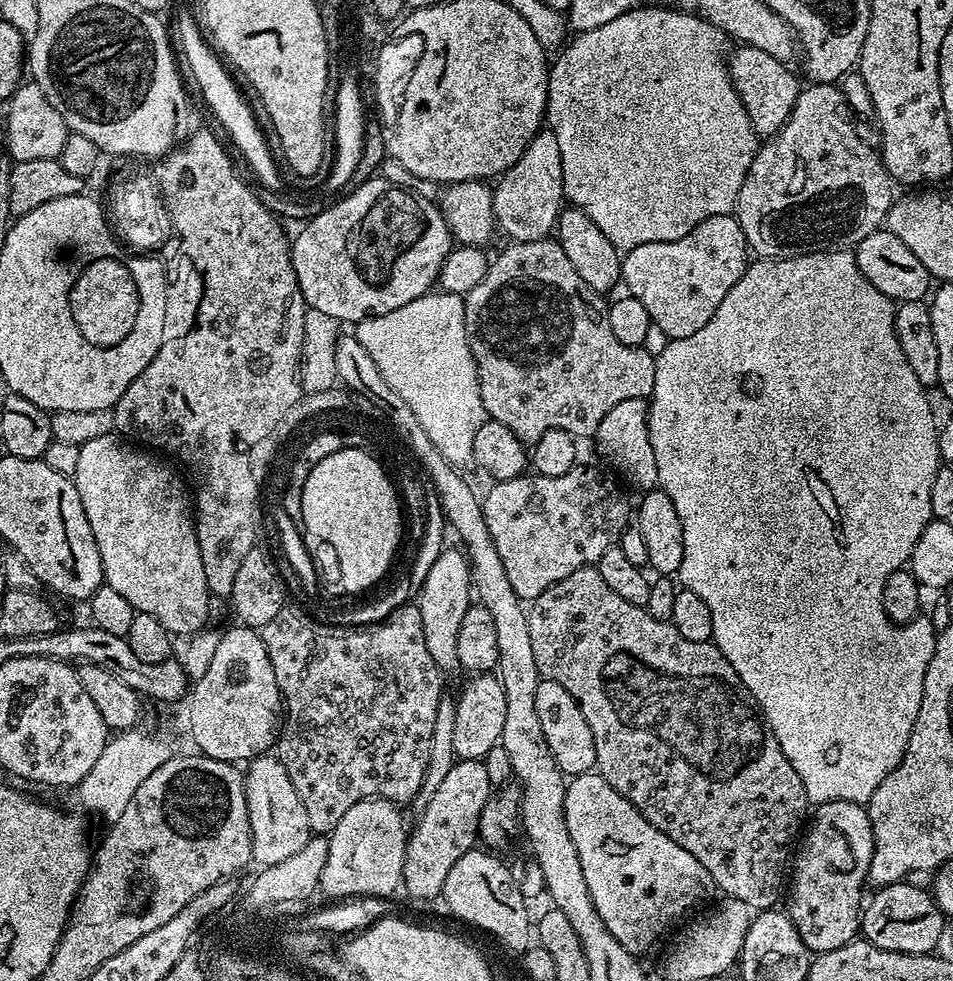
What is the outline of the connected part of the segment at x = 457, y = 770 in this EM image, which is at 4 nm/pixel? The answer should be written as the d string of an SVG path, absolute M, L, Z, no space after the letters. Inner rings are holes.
M460 760L453 765L424 812L419 813L416 829L407 833L403 891L408 891L416 900L432 900L435 896L437 899L443 893L450 866L454 866L462 854L473 851L477 843L479 818L493 792L486 766L481 761Z

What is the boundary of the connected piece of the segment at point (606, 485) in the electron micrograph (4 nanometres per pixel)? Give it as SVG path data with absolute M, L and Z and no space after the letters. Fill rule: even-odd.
M577 463L575 468L566 470L566 474L558 474L558 478L525 474L518 478L495 481L491 486L493 488L488 493L483 493L482 496L486 530L490 530L490 538L494 538L494 546L498 550L498 558L502 558L502 567L506 570L506 578L510 578L510 586L514 586L514 594L518 594L521 601L524 602L536 600L546 589L554 586L554 582L562 582L562 578L566 578L566 574L574 574L574 570L599 565L602 554L606 554L606 550L614 547L624 529L629 527L630 524L630 508L628 512L628 500L624 497L625 489L619 484L620 489L602 469L595 468L592 464Z

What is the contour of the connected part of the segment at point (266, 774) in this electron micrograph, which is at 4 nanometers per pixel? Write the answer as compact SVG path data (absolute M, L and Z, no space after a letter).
M265 754L256 757L247 765L244 772L246 790L246 810L250 814L252 831L252 859L257 865L269 868L302 850L312 835L306 808L298 798L286 766L275 755Z

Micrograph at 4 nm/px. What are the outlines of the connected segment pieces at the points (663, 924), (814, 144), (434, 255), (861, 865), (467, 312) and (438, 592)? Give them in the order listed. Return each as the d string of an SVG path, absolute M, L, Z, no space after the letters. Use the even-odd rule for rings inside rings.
M595 770L567 781L564 817L582 862L582 874L586 874L586 886L590 886L590 898L602 914L606 930L628 952L646 951L675 920L683 921L691 908L717 891L710 870L694 854L682 850L678 842L670 842L662 830L654 830L640 811Z
M809 83L801 87L798 94L798 102L794 102L794 110L785 124L779 128L776 135L765 139L756 149L754 162L750 162L750 170L745 174L742 182L742 190L738 190L736 199L736 211L734 213L737 222L742 226L742 234L748 239L749 249L757 257L771 258L773 260L785 260L791 256L804 256L807 252L823 252L839 246L848 250L862 242L870 234L881 231L882 225L887 221L888 211L894 199L894 181L892 175L886 170L881 153L870 147L858 134L852 125L852 112L848 109L848 103L844 97L844 91L836 84Z
M373 178L362 182L362 186L352 188L348 193L350 193L349 196L346 196L347 194L341 195L342 198L337 204L332 204L329 208L328 205L321 207L320 213L311 217L301 227L305 228L297 236L294 236L291 246L294 274L298 278L298 286L304 295L305 305L314 310L322 310L322 314L330 314L330 318L341 321L345 325L355 326L361 320L368 319L369 316L390 314L390 310L398 310L402 306L406 306L406 302L414 302L433 291L434 285L439 281L443 264L454 249L454 241L452 231L448 228L448 223L444 221L444 215L441 214L439 207L427 196L417 196L415 192L410 192L407 188L390 186L388 181L383 178Z
M830 800L819 803L799 841L792 858L792 869L786 896L786 912L811 953L829 952L846 945L857 937L864 905L864 888L873 858L873 828L867 809L849 800Z
M545 238L543 240L531 240L530 242L512 242L497 254L496 258L489 263L486 276L478 286L463 295L464 298L464 325L468 335L470 354L476 363L478 374L478 386L482 394L485 413L491 419L502 422L502 426L510 426L518 439L525 445L535 444L546 430L566 430L571 436L577 438L592 438L602 418L609 413L618 402L626 399L645 399L651 397L654 390L654 374L656 373L656 356L647 352L647 347L626 346L614 338L614 330L610 330L610 322L606 311L606 300L601 293L594 291L582 278L578 278L578 270L570 266L570 258L566 258L566 250L562 250L559 239Z
M445 547L434 566L426 569L418 597L422 630L426 634L426 650L430 650L430 658L434 658L434 662L444 674L460 668L458 630L462 626L462 618L466 618L466 610L474 596L472 570L468 567L467 555L459 547L456 548Z

